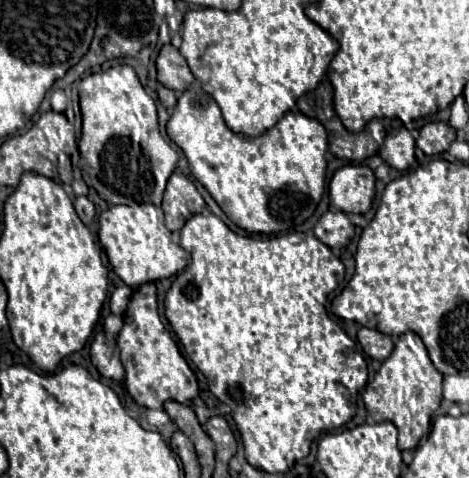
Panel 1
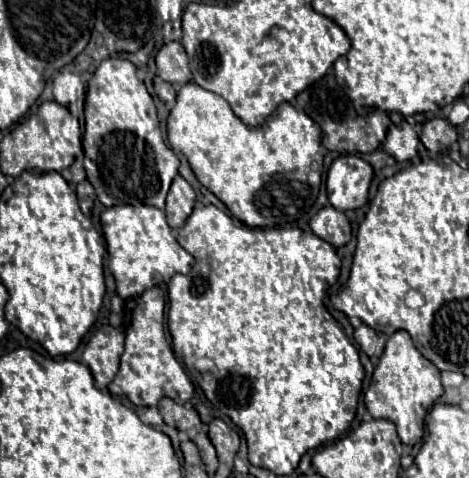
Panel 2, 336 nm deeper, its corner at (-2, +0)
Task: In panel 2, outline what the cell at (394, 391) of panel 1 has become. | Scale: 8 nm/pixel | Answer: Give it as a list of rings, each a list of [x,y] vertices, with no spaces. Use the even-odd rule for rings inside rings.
[[[394,332],[380,356],[380,362],[372,374],[372,382],[368,392],[364,394],[364,404],[374,418],[386,418],[396,424],[398,436],[402,444],[414,446],[422,440],[424,434],[424,418],[432,404],[442,396],[444,388],[440,384],[440,372],[426,360],[410,340],[408,332]]]

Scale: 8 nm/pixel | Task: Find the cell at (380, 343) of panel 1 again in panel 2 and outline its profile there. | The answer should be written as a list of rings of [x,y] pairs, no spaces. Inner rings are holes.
[[[362,324],[354,332],[354,340],[358,342],[358,346],[360,346],[360,350],[364,354],[368,354],[368,356],[382,356],[388,336],[382,334],[382,332],[376,332],[374,328],[370,328],[366,324]]]

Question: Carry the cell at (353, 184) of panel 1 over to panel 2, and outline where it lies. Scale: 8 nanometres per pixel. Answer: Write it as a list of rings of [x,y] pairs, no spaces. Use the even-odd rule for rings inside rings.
[[[340,156],[332,162],[326,178],[328,200],[340,212],[362,208],[368,202],[372,166],[358,156]]]

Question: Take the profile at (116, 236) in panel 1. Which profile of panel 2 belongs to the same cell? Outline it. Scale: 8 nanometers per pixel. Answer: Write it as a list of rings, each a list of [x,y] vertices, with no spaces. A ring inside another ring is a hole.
[[[112,206],[102,212],[102,232],[108,248],[108,268],[116,278],[118,296],[128,300],[144,290],[166,284],[174,274],[188,274],[194,258],[176,242],[166,214],[154,206]]]

